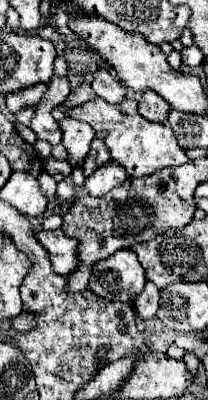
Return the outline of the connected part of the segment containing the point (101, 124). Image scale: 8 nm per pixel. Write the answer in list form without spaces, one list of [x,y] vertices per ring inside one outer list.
[[[101,98],[77,105],[65,112],[65,115],[87,122],[95,130],[97,138],[103,138],[107,144],[111,158],[119,162],[129,176],[147,176],[165,166],[185,164],[187,156],[179,142],[175,142],[175,134],[171,126],[157,124],[145,120],[137,114],[137,100],[123,100],[119,104],[107,104]]]

